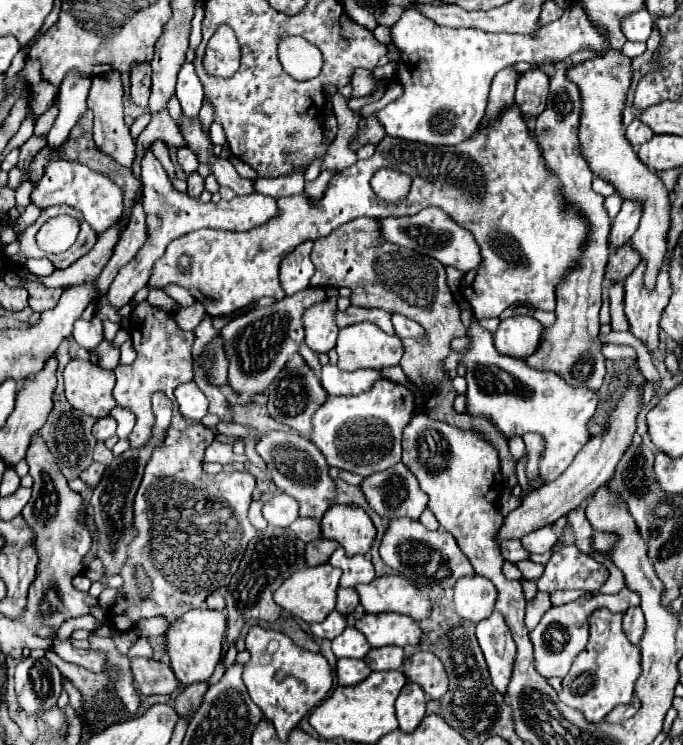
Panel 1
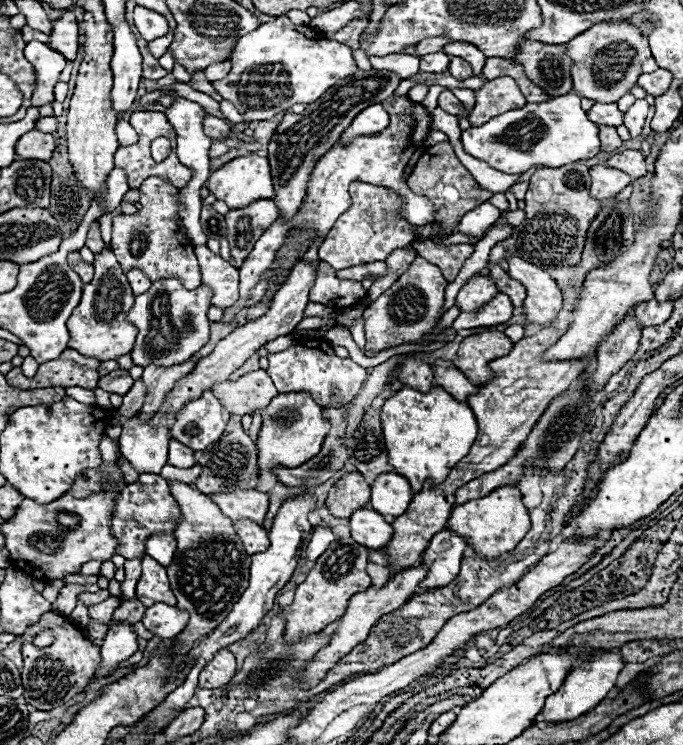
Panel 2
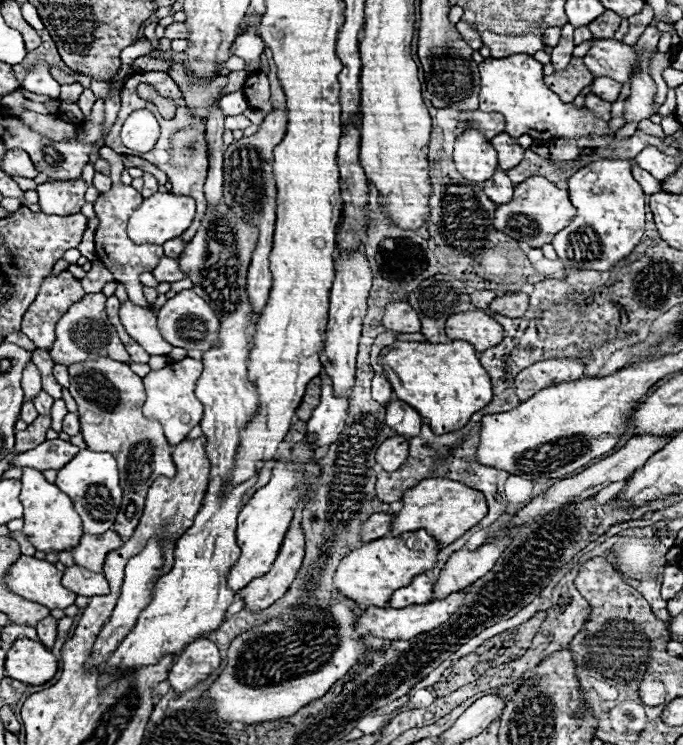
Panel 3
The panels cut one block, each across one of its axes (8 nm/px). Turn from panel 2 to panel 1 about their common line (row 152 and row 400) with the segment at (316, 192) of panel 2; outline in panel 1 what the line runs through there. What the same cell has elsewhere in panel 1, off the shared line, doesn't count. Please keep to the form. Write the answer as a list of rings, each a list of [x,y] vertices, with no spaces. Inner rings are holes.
[[[382,380],[366,390],[366,394],[346,398],[328,396],[324,406],[318,408],[318,414],[314,414],[314,430],[310,440],[320,448],[328,466],[336,466],[360,476],[370,476],[400,462],[402,430],[410,422],[412,414],[412,392],[402,384]]]

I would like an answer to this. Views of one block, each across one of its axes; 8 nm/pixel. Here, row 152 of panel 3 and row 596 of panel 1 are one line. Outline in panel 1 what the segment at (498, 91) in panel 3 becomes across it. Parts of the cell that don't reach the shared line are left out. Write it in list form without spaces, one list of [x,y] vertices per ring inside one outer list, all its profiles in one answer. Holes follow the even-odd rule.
[[[622,588],[620,594],[614,594],[614,596],[606,596],[606,594],[580,596],[574,602],[568,602],[562,606],[552,606],[544,614],[540,624],[530,632],[530,640],[534,644],[534,666],[546,680],[552,676],[564,678],[564,674],[570,670],[572,660],[578,656],[578,652],[584,650],[584,646],[588,642],[588,616],[592,610],[596,610],[600,606],[606,606],[612,612],[626,612],[630,606],[640,606],[640,598],[636,592],[632,592],[628,588]]]

